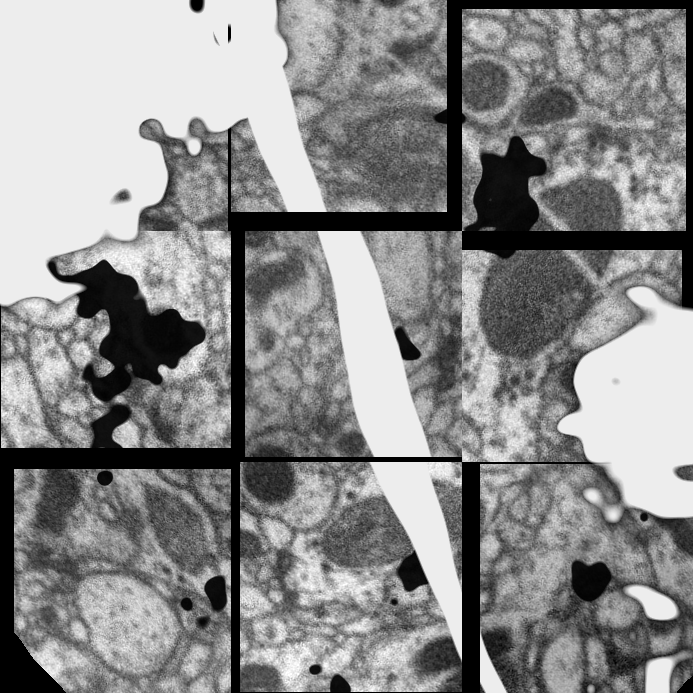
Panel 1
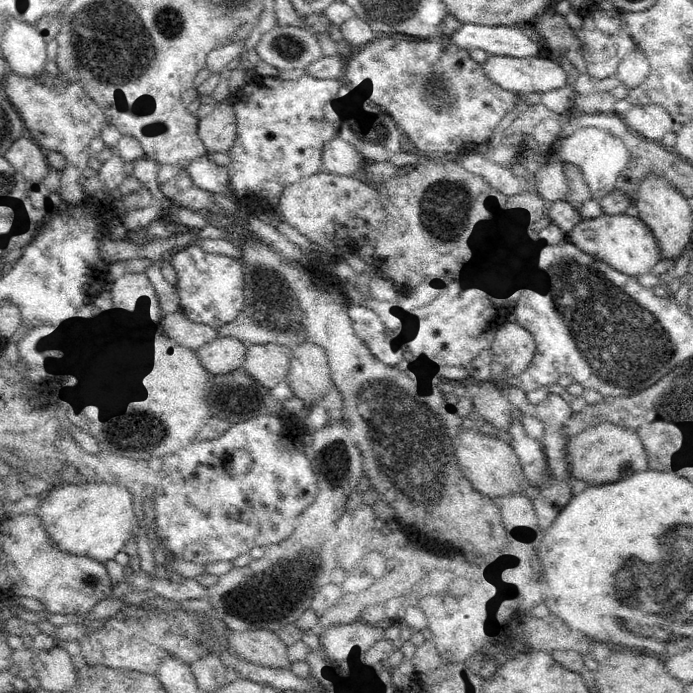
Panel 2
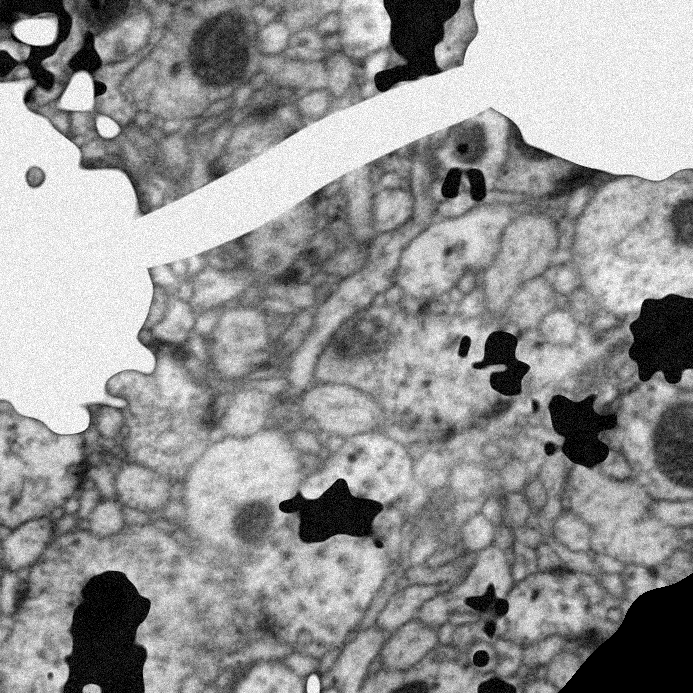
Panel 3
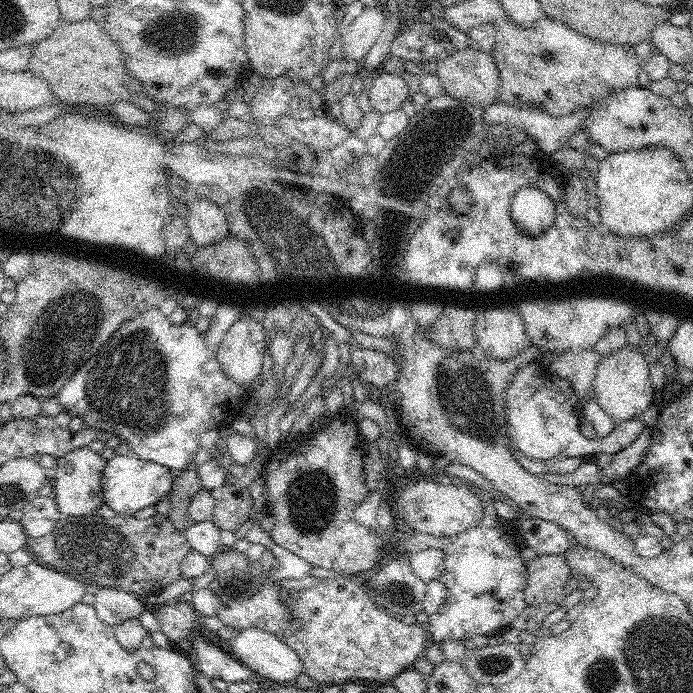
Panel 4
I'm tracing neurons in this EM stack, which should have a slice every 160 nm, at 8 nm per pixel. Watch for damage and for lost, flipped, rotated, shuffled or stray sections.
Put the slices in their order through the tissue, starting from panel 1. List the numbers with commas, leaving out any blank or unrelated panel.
1, 2, 4, 3

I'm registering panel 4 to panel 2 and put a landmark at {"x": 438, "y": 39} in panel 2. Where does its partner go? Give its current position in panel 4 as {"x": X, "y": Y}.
{"x": 325, "y": 685}

